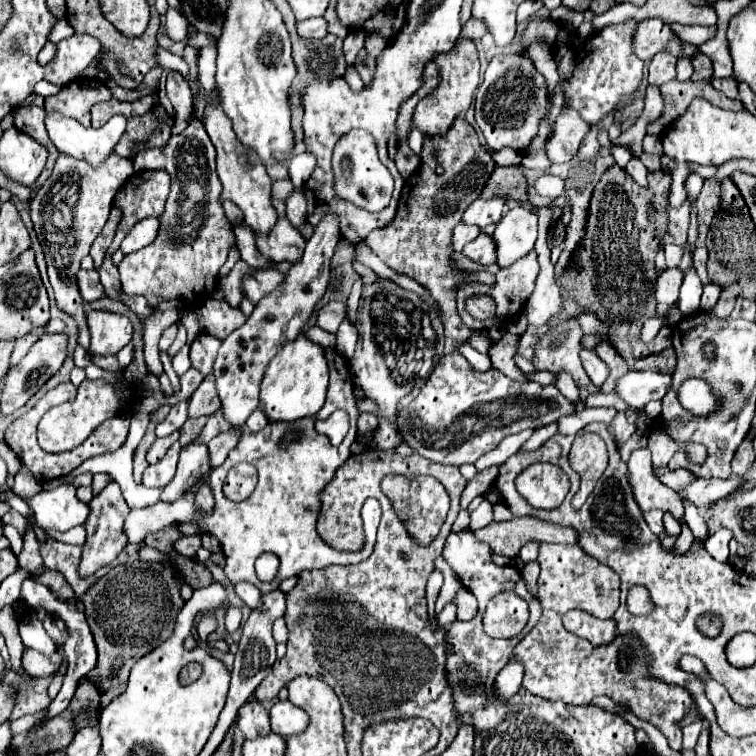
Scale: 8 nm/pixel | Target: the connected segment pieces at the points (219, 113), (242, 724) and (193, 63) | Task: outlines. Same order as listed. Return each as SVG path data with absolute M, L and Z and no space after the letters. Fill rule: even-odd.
M208 105L208 109L206 109L206 133L212 141L212 145L216 147L216 173L218 173L218 179L222 183L220 203L224 203L224 201L236 203L244 213L244 223L250 229L266 235L276 223L276 211L270 203L270 177L266 173L264 163L260 163L260 157L256 155L256 151L248 151L248 147L244 147L238 141L238 137L232 131L230 119L224 115L220 105L218 107Z
M248 701L238 711L238 729L244 733L246 739L254 739L258 735L270 733L270 719L268 711L260 705L260 701Z
M185 46L183 51L183 59L188 63L190 79L194 80L198 74L198 64L197 64L197 50L190 46Z

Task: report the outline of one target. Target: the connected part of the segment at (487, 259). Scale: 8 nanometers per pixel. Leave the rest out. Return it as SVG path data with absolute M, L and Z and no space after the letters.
M480 235L478 239L470 241L464 247L462 255L468 257L470 261L478 261L482 265L492 265L496 261L496 245L490 235Z

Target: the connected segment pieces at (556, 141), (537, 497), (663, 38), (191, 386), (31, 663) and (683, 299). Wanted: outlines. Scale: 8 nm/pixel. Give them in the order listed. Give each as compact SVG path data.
M562 111L556 119L556 133L546 147L548 159L552 163L570 161L576 155L576 151L588 131L590 131L588 123L584 123L584 119L580 119L580 115L576 115L576 111Z
M534 463L516 477L516 491L536 509L556 509L570 491L568 475L550 463Z
M662 19L640 21L636 25L636 35L634 35L636 57L650 61L660 49L666 49L676 57L684 57L680 39L670 31L668 23L664 23Z
M188 369L184 375L180 375L180 395L178 401L188 401L190 395L198 389L204 375L200 375L196 369Z
M24 649L24 671L32 677L48 677L60 667L60 655L48 657L34 649Z
M690 267L690 271L684 277L684 283L680 287L680 311L682 315L692 315L694 311L700 309L700 295L702 295L702 283L694 271L694 267Z

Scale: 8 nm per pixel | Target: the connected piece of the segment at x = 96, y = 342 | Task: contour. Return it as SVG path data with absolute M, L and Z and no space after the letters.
M88 311L88 327L92 335L90 353L116 355L132 339L132 325L126 315Z

